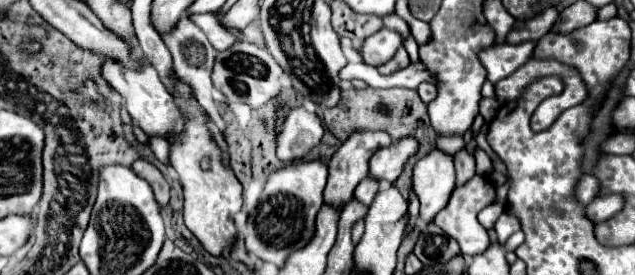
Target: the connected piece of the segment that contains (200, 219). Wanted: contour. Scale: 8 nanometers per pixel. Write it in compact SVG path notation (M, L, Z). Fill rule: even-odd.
M177 82L175 100L187 118L183 136L171 144L171 166L177 170L181 184L183 184L183 194L185 194L183 220L185 220L185 226L195 234L195 238L203 244L203 248L211 256L223 256L225 250L231 248L237 238L237 228L235 228L233 218L241 210L241 204L243 204L241 184L235 178L233 170L221 164L221 150L215 144L215 140L205 124L203 108L193 98L189 86L185 86L183 82ZM201 158L211 160L211 170L205 172L199 168Z

